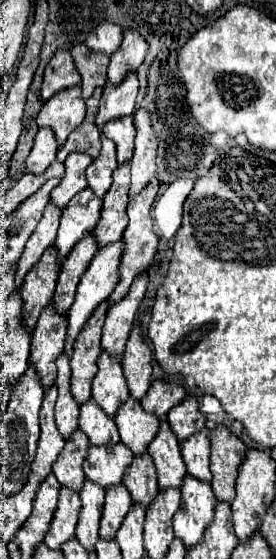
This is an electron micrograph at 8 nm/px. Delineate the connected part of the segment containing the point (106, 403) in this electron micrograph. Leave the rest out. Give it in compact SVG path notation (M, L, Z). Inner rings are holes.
M102 350L98 358L98 374L92 380L92 400L104 412L108 412L108 416L114 416L128 396L130 392L122 374L120 360Z

